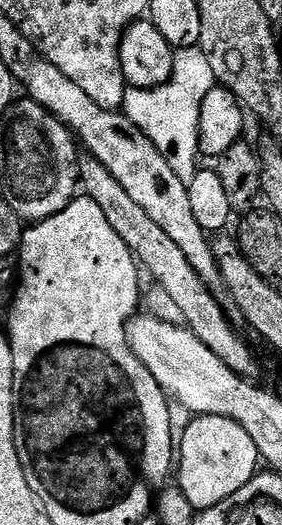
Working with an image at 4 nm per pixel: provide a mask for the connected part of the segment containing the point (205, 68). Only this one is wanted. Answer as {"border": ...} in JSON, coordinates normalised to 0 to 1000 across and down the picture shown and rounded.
{"border":[[[706,86],[656,88],[621,97],[624,112],[603,152],[589,160],[507,171],[486,164],[443,170],[433,213],[589,297],[589,312],[617,320],[631,343],[667,349],[688,343],[702,322],[695,301],[709,290],[709,223],[716,190],[773,160],[745,114],[713,99]]]}

